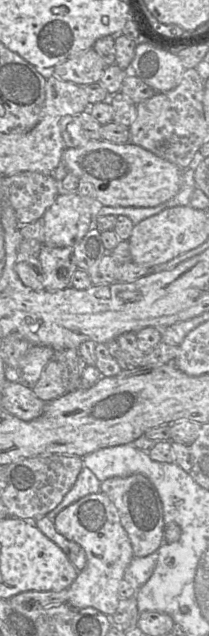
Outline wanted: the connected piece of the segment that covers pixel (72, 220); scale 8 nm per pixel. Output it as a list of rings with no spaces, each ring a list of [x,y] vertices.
[[[75,193],[58,194],[42,217],[44,245],[73,247],[94,227],[93,208]]]

